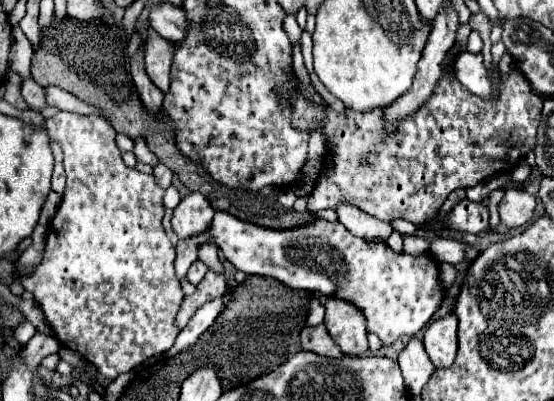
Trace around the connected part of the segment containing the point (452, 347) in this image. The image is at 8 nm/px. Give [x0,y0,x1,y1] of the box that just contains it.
[423,314,459,368]

